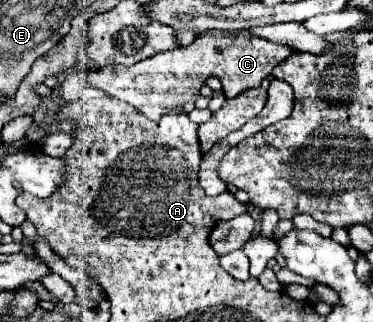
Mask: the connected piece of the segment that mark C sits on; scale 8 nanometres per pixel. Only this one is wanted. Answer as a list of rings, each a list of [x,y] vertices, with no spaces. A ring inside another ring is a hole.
[[[212,30],[196,38],[186,48],[174,48],[146,58],[130,68],[112,64],[86,74],[90,86],[136,106],[150,120],[160,120],[170,108],[184,106],[194,96],[200,96],[200,88],[210,76],[222,82],[226,98],[234,98],[248,88],[258,88],[260,82],[272,74],[274,66],[284,62],[294,50],[288,46],[278,46],[274,42],[252,36],[248,30],[224,32]]]

